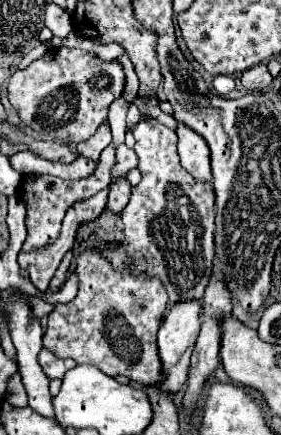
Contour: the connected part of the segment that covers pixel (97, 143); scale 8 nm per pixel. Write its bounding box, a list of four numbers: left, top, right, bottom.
[77,125,111,159]

